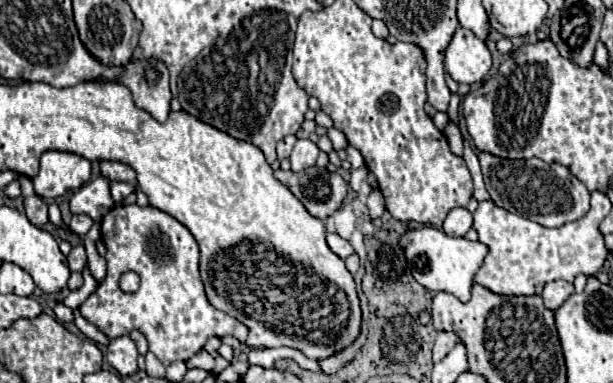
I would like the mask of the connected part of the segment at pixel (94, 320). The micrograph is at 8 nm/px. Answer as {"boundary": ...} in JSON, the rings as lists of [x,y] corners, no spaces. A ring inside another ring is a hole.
{"boundary":[[[113,206],[101,220],[101,240],[107,250],[107,276],[79,306],[79,312],[109,338],[139,330],[147,338],[149,350],[165,366],[177,360],[187,362],[211,336],[223,338],[229,334],[239,342],[247,338],[247,328],[237,318],[209,304],[199,278],[199,246],[193,234],[173,216],[153,206]],[[127,270],[141,276],[141,288],[135,294],[125,294],[119,288],[119,278]]]}

